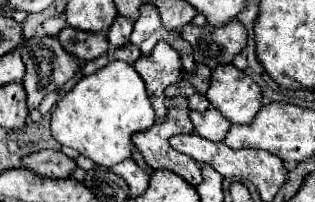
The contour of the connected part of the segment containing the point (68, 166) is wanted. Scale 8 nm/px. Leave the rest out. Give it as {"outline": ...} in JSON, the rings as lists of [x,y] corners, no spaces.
{"outline":[[[40,150],[24,158],[24,166],[40,176],[48,178],[68,178],[76,168],[76,162],[64,156],[60,150]]]}

